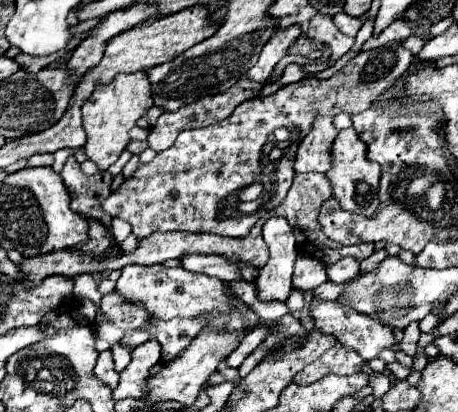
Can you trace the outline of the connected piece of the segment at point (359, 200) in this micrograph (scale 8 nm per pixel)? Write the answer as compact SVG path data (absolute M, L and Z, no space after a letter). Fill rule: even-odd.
M353 128L339 130L333 146L331 146L331 168L325 174L331 180L333 196L341 202L343 210L357 212L357 214L373 214L377 210L377 188L379 188L379 176L381 170L375 162L365 160L365 142L355 134Z

